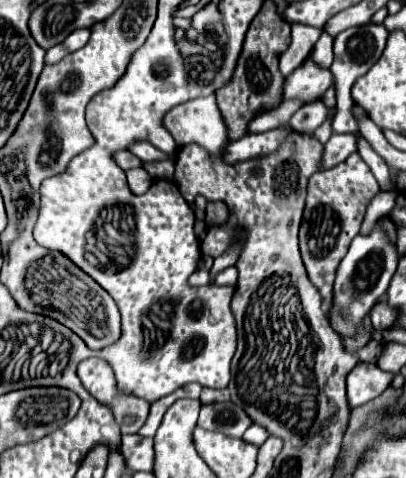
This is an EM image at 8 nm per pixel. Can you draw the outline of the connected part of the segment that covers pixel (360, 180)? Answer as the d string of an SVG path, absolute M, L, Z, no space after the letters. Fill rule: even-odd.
M355 153L347 157L343 163L311 175L307 189L309 189L307 205L303 213L301 231L299 231L301 257L307 267L307 275L311 283L319 289L325 307L331 309L335 271L343 255L347 253L351 239L359 233L361 223L365 219L367 205L379 193L379 183L375 181L373 173L365 165L365 161L359 157L359 153Z

